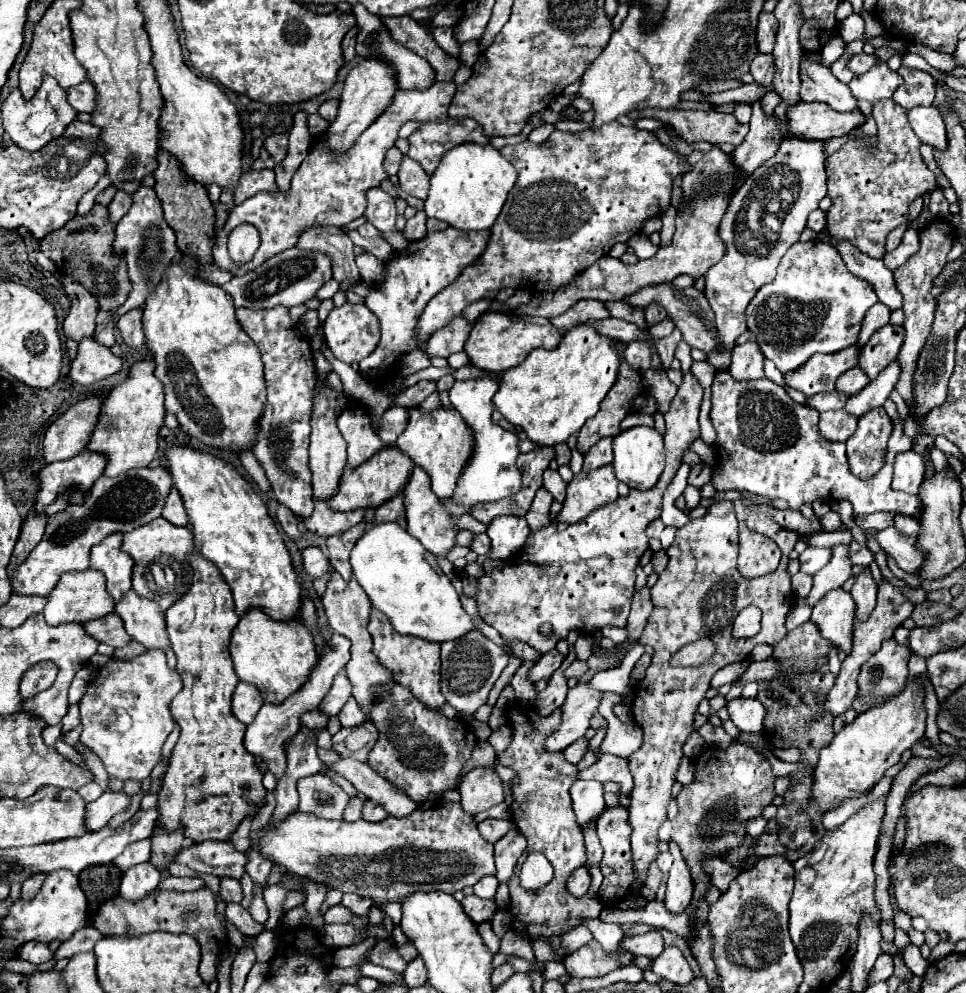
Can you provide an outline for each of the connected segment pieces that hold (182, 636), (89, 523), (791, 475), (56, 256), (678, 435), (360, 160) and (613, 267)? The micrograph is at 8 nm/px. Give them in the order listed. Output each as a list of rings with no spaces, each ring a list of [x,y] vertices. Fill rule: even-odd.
[[[200,554],[190,556],[190,564],[194,568],[194,580],[188,594],[182,596],[172,608],[166,610],[166,630],[172,642],[172,650],[178,658],[178,674],[182,678],[184,688],[172,700],[172,716],[180,726],[180,738],[172,750],[170,766],[164,774],[164,784],[158,792],[158,814],[160,816],[176,816],[176,828],[182,828],[184,836],[194,842],[204,840],[228,840],[232,832],[240,826],[246,814],[254,814],[258,804],[264,802],[266,790],[262,786],[262,774],[254,766],[254,756],[244,748],[244,732],[246,724],[240,724],[236,716],[232,716],[232,694],[238,684],[238,676],[234,672],[234,664],[228,652],[232,628],[238,624],[240,616],[234,612],[232,592],[228,584],[222,580],[214,564],[210,564]]]
[[[162,466],[138,468],[116,478],[100,476],[100,480],[96,480],[82,504],[68,506],[64,512],[58,512],[48,518],[42,542],[16,570],[14,592],[48,596],[64,572],[90,568],[88,556],[94,544],[100,544],[110,534],[126,534],[142,524],[160,518],[164,510],[164,500],[170,490],[172,480]]]
[[[716,372],[712,384],[712,412],[710,420],[718,434],[718,446],[728,454],[724,466],[720,466],[720,478],[712,478],[716,490],[748,490],[754,494],[762,494],[768,498],[782,498],[788,502],[790,510],[800,510],[804,504],[812,504],[818,498],[830,500],[848,500],[854,506],[854,514],[872,514],[872,512],[896,512],[913,518],[922,514],[922,500],[919,495],[908,495],[890,488],[892,482],[892,462],[894,456],[902,450],[910,450],[912,440],[902,434],[902,420],[898,420],[896,404],[888,398],[883,404],[888,416],[894,420],[894,432],[888,442],[888,456],[884,468],[870,480],[858,480],[850,474],[846,462],[846,446],[832,444],[824,440],[818,432],[818,412],[794,402],[788,394],[768,378],[738,382],[728,372]]]
[[[94,204],[86,216],[74,216],[60,230],[44,236],[44,240],[40,240],[40,250],[56,264],[60,274],[74,278],[88,292],[92,292],[102,310],[114,312],[124,304],[130,292],[130,280],[124,254],[114,252],[112,240],[114,226],[108,220],[108,208],[102,204]]]
[[[688,372],[678,386],[670,410],[664,414],[664,444],[670,444],[670,450],[666,452],[666,468],[656,488],[620,496],[616,502],[596,508],[592,516],[586,516],[574,526],[556,528],[556,524],[550,524],[546,530],[528,538],[532,548],[526,548],[518,562],[508,564],[504,560],[484,560],[486,574],[478,578],[476,600],[484,622],[494,626],[504,640],[520,640],[536,648],[540,654],[546,654],[560,638],[566,638],[570,630],[588,634],[590,630],[602,626],[626,626],[630,598],[634,594],[634,568],[648,550],[646,528],[652,520],[660,518],[664,490],[676,476],[684,452],[700,438],[700,402],[702,386]],[[616,606],[622,608],[618,616],[612,614],[612,608]],[[544,622],[552,624],[552,632],[548,636],[542,636],[540,632]]]
[[[434,82],[424,92],[398,90],[392,104],[388,106],[388,112],[382,112],[366,128],[366,132],[360,134],[360,138],[354,142],[354,146],[348,150],[348,154],[338,160],[334,156],[326,156],[328,150],[324,150],[324,136],[318,136],[318,140],[314,140],[308,156],[304,158],[300,168],[294,172],[288,194],[278,192],[276,196],[268,196],[266,192],[260,192],[260,194],[248,198],[246,202],[242,202],[240,206],[234,206],[228,212],[226,224],[220,230],[216,230],[216,244],[212,246],[214,264],[218,268],[230,272],[232,276],[244,276],[250,270],[264,264],[270,256],[292,248],[296,244],[298,234],[304,228],[314,226],[314,224],[318,224],[318,226],[328,226],[328,224],[344,226],[344,224],[352,222],[354,218],[360,218],[364,212],[364,202],[366,202],[364,192],[372,186],[378,186],[384,178],[388,178],[388,174],[382,168],[382,160],[384,160],[386,150],[394,146],[394,140],[398,138],[400,126],[406,120],[418,120],[418,122],[446,120],[448,106],[450,106],[454,92],[456,92],[454,82]],[[244,222],[254,224],[260,230],[260,248],[256,250],[254,258],[248,264],[234,266],[228,258],[228,252],[226,252],[226,238],[232,232],[232,228],[236,228],[238,224],[244,224]]]
[[[714,146],[710,152],[702,156],[698,164],[692,166],[690,172],[682,176],[682,202],[676,212],[676,232],[672,238],[672,244],[658,246],[656,256],[648,260],[640,260],[634,266],[622,264],[618,258],[604,256],[596,260],[590,268],[586,268],[582,274],[578,274],[566,288],[560,292],[544,292],[544,300],[530,300],[526,306],[520,306],[516,314],[528,314],[528,316],[558,316],[566,308],[570,308],[574,302],[584,298],[596,298],[596,300],[622,300],[626,294],[634,294],[636,290],[658,284],[658,282],[672,282],[680,274],[688,274],[694,280],[702,278],[704,272],[720,262],[724,256],[724,242],[720,242],[718,226],[720,220],[728,208],[728,202],[732,200],[734,192],[744,184],[744,180],[736,180],[736,168],[732,168],[730,154],[722,152],[718,146]]]

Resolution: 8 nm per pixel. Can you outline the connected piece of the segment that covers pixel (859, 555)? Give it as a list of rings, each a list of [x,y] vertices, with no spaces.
[[[852,540],[852,544],[850,544],[850,560],[852,560],[852,564],[868,566],[870,562],[874,562],[874,554],[866,546],[862,546],[856,540]]]

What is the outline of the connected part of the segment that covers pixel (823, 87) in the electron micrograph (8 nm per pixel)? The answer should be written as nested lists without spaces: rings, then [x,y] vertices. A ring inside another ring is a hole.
[[[802,58],[800,62],[800,98],[806,102],[824,102],[836,112],[854,112],[858,110],[858,100],[852,96],[850,88],[842,84],[828,66],[818,62],[808,62]]]

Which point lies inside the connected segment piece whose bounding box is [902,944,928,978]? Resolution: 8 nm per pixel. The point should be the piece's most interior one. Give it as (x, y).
(912, 958)

